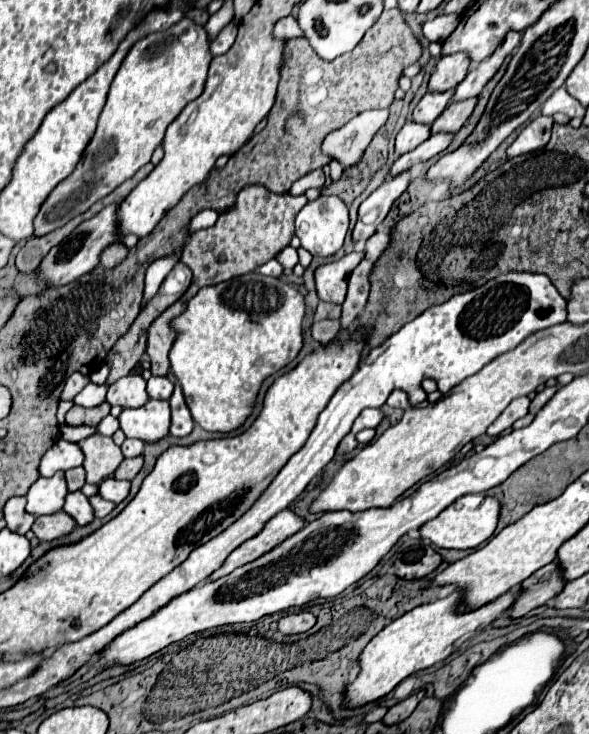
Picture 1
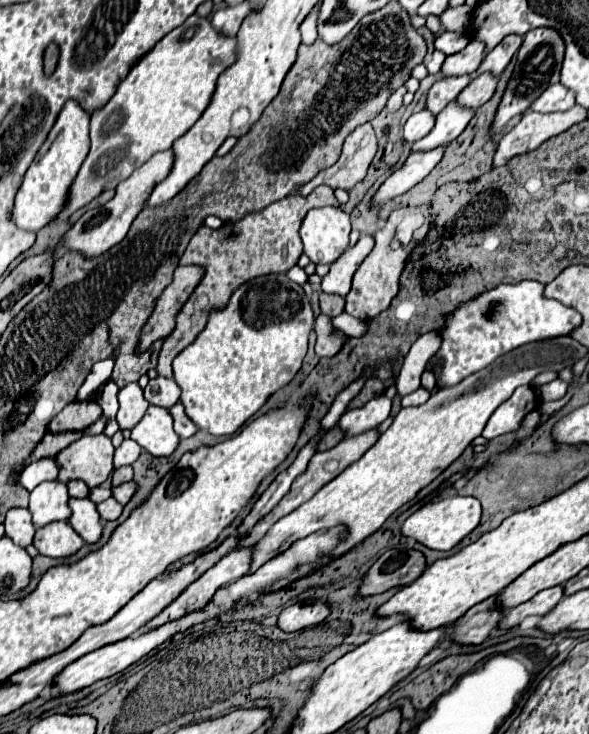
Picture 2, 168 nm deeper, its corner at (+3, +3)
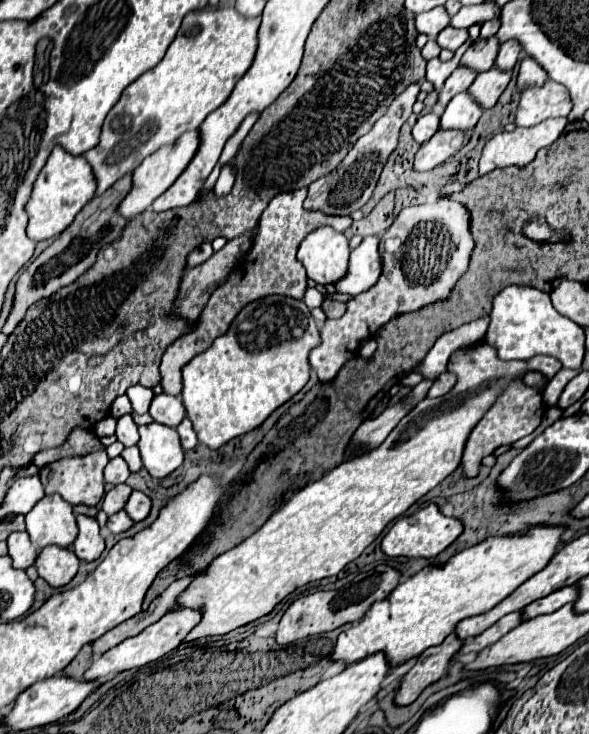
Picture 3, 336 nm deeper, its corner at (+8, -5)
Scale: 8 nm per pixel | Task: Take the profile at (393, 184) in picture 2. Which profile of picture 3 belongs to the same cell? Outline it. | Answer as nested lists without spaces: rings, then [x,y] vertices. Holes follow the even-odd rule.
[[[437,131],[427,143],[421,145],[419,153],[415,155],[415,171],[429,171],[441,163],[445,163],[451,155],[455,155],[469,139],[469,131]]]

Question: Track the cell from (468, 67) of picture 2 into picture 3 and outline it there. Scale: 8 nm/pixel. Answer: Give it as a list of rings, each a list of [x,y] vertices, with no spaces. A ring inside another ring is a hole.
[[[489,37],[489,39],[477,39],[463,55],[461,65],[463,67],[475,67],[479,73],[487,71],[495,65],[499,53],[499,39]]]

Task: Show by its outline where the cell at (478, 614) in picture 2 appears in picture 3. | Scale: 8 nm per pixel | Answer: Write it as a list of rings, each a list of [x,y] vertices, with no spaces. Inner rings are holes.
[[[451,633],[449,637],[445,637],[445,641],[441,645],[435,645],[435,647],[429,647],[427,651],[423,651],[417,657],[417,663],[401,679],[393,703],[395,705],[413,703],[427,685],[435,683],[437,679],[441,679],[447,673],[447,669],[451,667],[451,655],[455,655],[455,651],[459,651],[459,647],[461,647],[461,641],[457,639],[457,635]]]

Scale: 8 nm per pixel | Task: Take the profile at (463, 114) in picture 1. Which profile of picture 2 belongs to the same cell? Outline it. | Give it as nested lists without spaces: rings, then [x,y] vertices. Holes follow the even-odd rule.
[[[484,73],[484,75],[472,79],[464,91],[460,91],[460,95],[456,97],[456,103],[466,109],[478,109],[480,105],[484,105],[492,97],[496,83],[498,83],[496,77]]]

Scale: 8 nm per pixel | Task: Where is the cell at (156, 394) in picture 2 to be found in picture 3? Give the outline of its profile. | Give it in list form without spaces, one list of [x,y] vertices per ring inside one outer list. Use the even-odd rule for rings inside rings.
[[[161,393],[161,395],[155,395],[149,415],[157,423],[163,423],[163,425],[175,429],[185,419],[185,407],[179,397],[171,397],[171,395]]]

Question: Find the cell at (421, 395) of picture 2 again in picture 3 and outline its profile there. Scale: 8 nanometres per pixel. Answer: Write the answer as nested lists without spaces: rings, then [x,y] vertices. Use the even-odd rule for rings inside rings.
[[[445,371],[435,383],[433,387],[429,389],[429,395],[427,397],[441,397],[441,395],[447,395],[457,383],[457,377],[451,373],[451,371]]]

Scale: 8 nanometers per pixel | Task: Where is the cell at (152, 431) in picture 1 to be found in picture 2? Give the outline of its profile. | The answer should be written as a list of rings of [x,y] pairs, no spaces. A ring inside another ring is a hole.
[[[150,405],[140,423],[132,427],[132,439],[156,457],[172,455],[176,443],[180,441],[180,437],[172,429],[170,411],[156,405]]]

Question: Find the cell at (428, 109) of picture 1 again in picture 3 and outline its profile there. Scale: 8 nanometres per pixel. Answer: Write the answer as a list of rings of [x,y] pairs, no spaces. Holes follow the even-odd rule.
[[[457,67],[457,69],[449,75],[449,79],[445,81],[437,105],[439,105],[439,107],[445,107],[453,95],[457,95],[459,91],[469,89],[471,83],[475,81],[475,77],[477,77],[477,71],[475,71],[475,69],[469,69],[469,67]]]

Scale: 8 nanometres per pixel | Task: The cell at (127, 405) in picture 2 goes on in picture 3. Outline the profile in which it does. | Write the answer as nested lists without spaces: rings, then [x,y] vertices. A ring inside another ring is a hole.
[[[123,415],[117,421],[117,439],[125,445],[125,447],[133,447],[139,443],[139,433],[137,433],[137,425],[131,419],[131,415]]]

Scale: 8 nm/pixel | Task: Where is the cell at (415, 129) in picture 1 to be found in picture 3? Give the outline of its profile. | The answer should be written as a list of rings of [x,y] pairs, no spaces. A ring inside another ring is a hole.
[[[437,111],[419,117],[417,123],[415,123],[415,127],[413,127],[415,141],[417,143],[425,143],[427,139],[431,139],[439,131],[439,119],[441,119],[441,115]]]

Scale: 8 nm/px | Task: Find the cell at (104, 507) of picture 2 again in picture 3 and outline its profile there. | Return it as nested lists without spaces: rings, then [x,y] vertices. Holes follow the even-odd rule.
[[[119,511],[119,513],[111,515],[109,521],[107,521],[107,529],[109,529],[111,533],[123,533],[123,531],[127,531],[129,527],[133,527],[133,519],[131,519],[125,511]]]

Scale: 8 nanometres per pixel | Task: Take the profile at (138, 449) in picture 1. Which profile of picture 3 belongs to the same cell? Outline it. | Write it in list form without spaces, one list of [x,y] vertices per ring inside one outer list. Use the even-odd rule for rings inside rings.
[[[115,457],[105,467],[105,481],[111,483],[111,485],[119,485],[119,483],[125,483],[127,481],[129,473],[131,471],[129,471],[127,463],[121,457]]]

